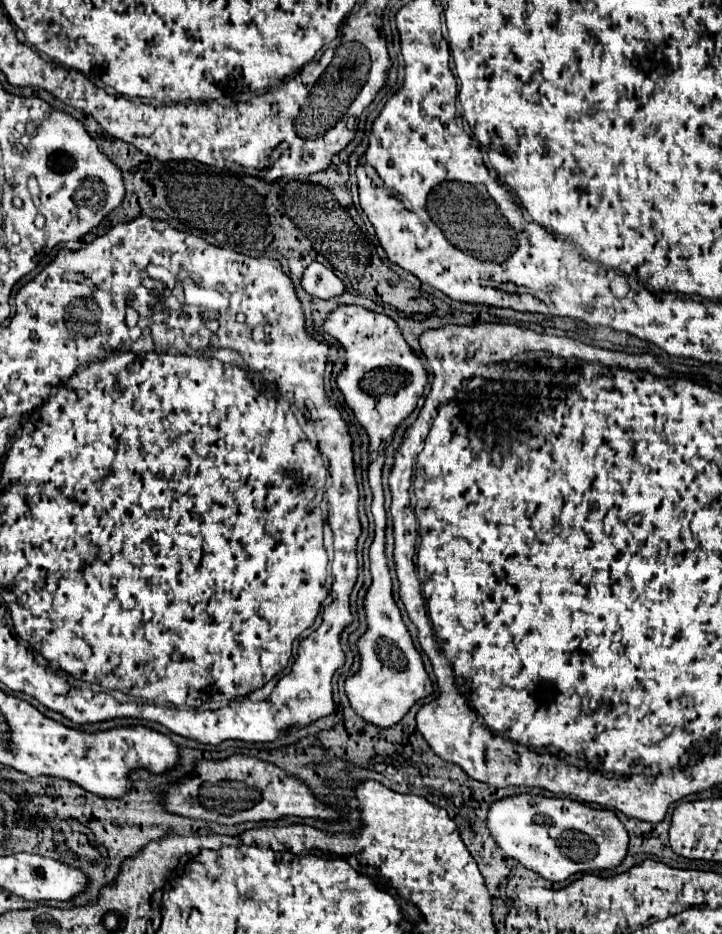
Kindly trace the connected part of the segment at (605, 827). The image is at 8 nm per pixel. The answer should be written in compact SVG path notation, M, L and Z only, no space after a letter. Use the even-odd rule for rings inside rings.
M518 794L494 800L488 808L486 826L500 850L552 882L562 882L576 872L616 868L628 850L628 832L612 810L596 810L568 797ZM550 832L562 834L552 838Z

